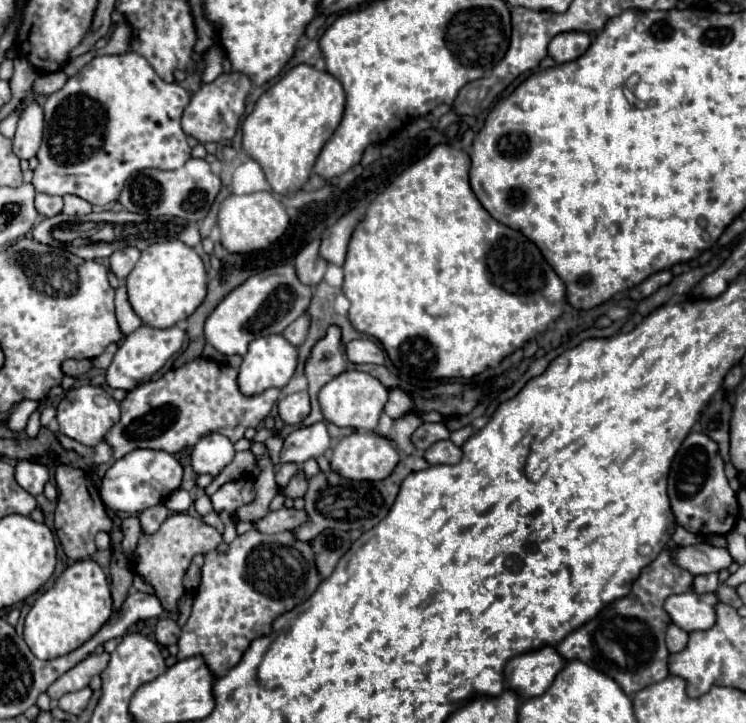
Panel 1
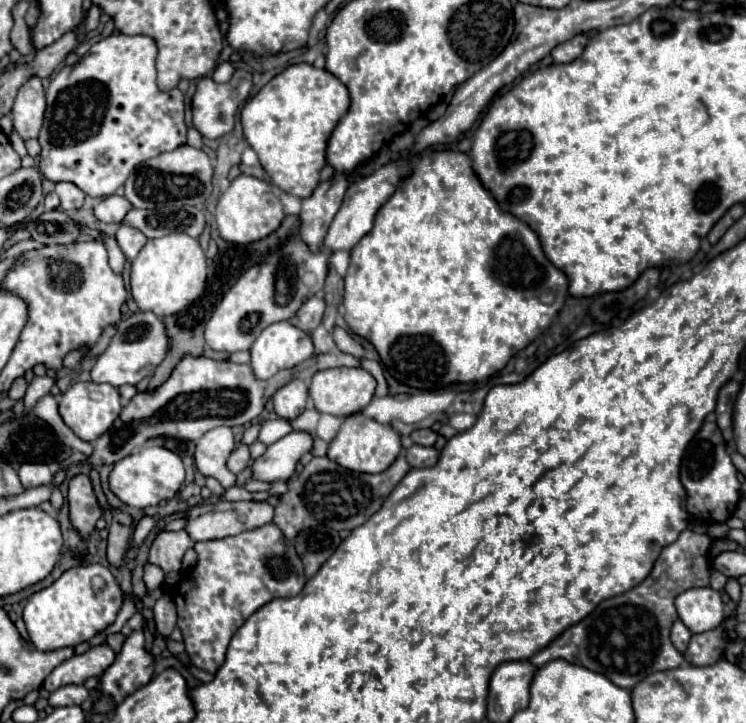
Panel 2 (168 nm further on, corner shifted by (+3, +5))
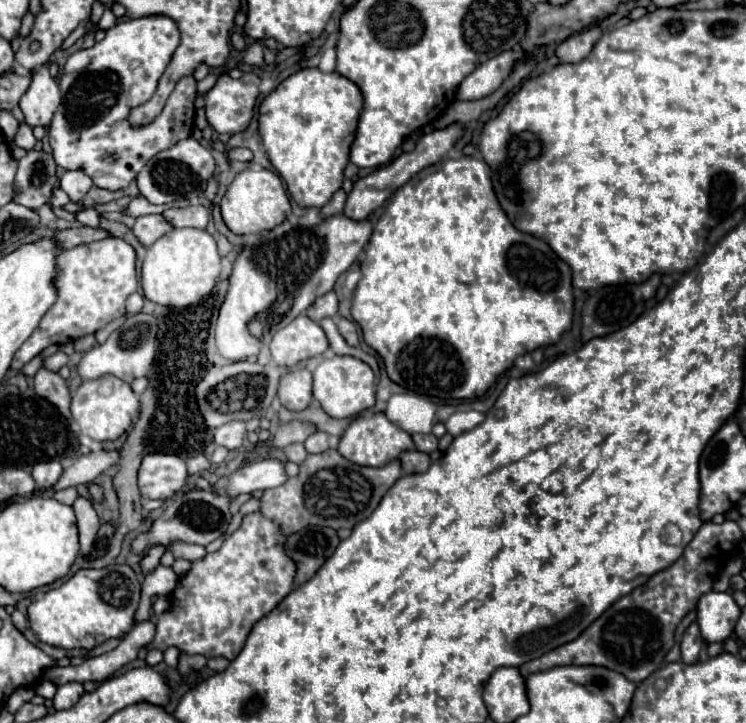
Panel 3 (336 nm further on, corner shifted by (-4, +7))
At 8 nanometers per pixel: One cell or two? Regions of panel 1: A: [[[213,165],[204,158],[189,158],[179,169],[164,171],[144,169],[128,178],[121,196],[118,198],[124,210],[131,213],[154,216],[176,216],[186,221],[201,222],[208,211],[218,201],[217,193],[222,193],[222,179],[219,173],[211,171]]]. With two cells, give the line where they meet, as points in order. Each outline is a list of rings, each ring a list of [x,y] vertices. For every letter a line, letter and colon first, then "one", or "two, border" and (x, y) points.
A: one

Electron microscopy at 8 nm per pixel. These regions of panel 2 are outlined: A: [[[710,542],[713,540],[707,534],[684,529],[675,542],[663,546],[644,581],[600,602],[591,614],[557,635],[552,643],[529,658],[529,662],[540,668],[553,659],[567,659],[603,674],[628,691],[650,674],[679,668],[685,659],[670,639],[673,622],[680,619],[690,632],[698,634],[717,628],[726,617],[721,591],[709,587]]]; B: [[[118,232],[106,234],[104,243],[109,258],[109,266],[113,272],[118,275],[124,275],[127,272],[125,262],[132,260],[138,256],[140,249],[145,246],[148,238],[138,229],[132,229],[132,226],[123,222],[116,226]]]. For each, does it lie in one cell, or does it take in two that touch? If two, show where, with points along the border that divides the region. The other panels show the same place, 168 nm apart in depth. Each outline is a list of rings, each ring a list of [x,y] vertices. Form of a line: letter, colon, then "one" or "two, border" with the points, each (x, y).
A: two, border (708, 587), (697, 586), (686, 589), (673, 599), (673, 604), (679, 618)
B: two, border (113, 233), (115, 242), (126, 261)

